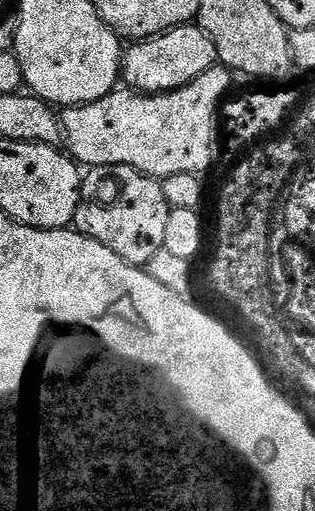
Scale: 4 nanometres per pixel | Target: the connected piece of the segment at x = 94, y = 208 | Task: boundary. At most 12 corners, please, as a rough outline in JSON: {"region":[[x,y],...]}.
{"region":[[88,168],[74,228],[146,266],[172,210],[157,177]]}

